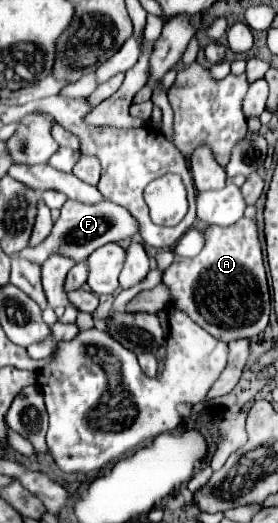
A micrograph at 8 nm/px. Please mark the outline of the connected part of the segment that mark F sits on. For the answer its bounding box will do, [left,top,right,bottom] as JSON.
[17,200,139,264]

